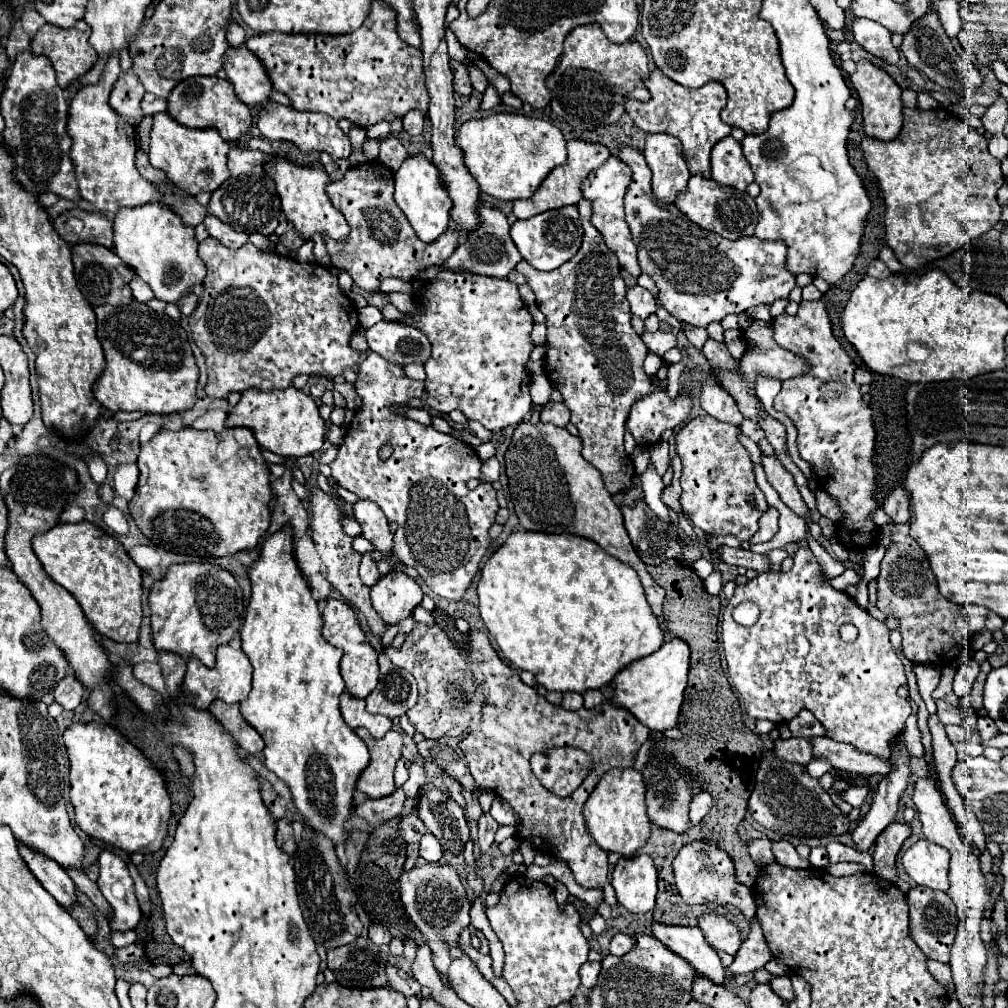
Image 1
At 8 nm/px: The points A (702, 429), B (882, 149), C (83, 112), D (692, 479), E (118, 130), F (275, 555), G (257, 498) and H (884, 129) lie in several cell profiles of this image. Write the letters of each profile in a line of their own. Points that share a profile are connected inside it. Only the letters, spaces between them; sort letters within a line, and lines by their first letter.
A D
B
C E
F
G
H

